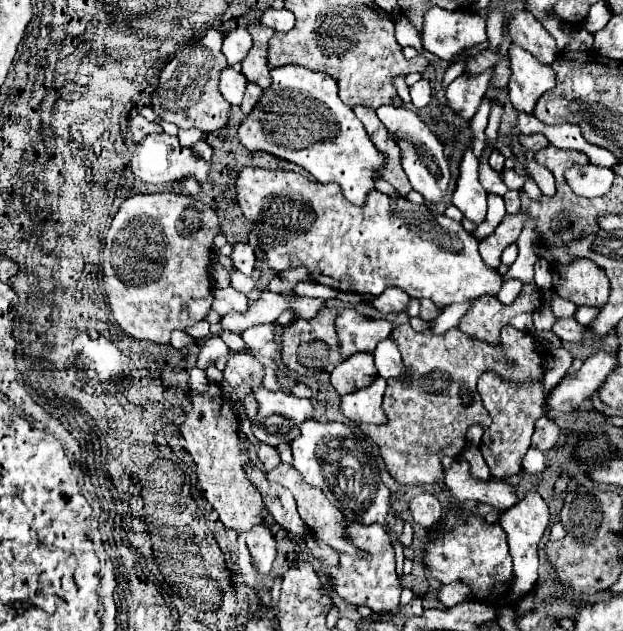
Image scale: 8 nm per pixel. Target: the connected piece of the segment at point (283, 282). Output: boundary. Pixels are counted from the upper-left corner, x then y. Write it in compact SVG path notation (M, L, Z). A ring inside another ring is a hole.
M303 267L297 269L289 269L285 273L277 273L271 283L269 283L269 291L281 293L281 295L289 295L291 297L291 289L299 283L299 281L311 281L309 273Z

